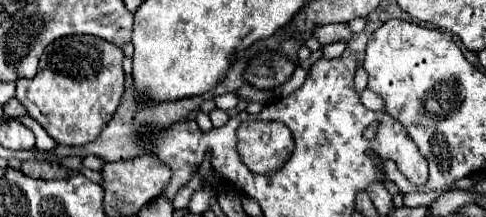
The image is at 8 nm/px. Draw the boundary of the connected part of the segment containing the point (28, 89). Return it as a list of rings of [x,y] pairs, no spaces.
[[[63,36],[43,50],[35,78],[17,80],[17,100],[57,144],[93,142],[123,96],[123,56],[121,46],[97,36]]]

